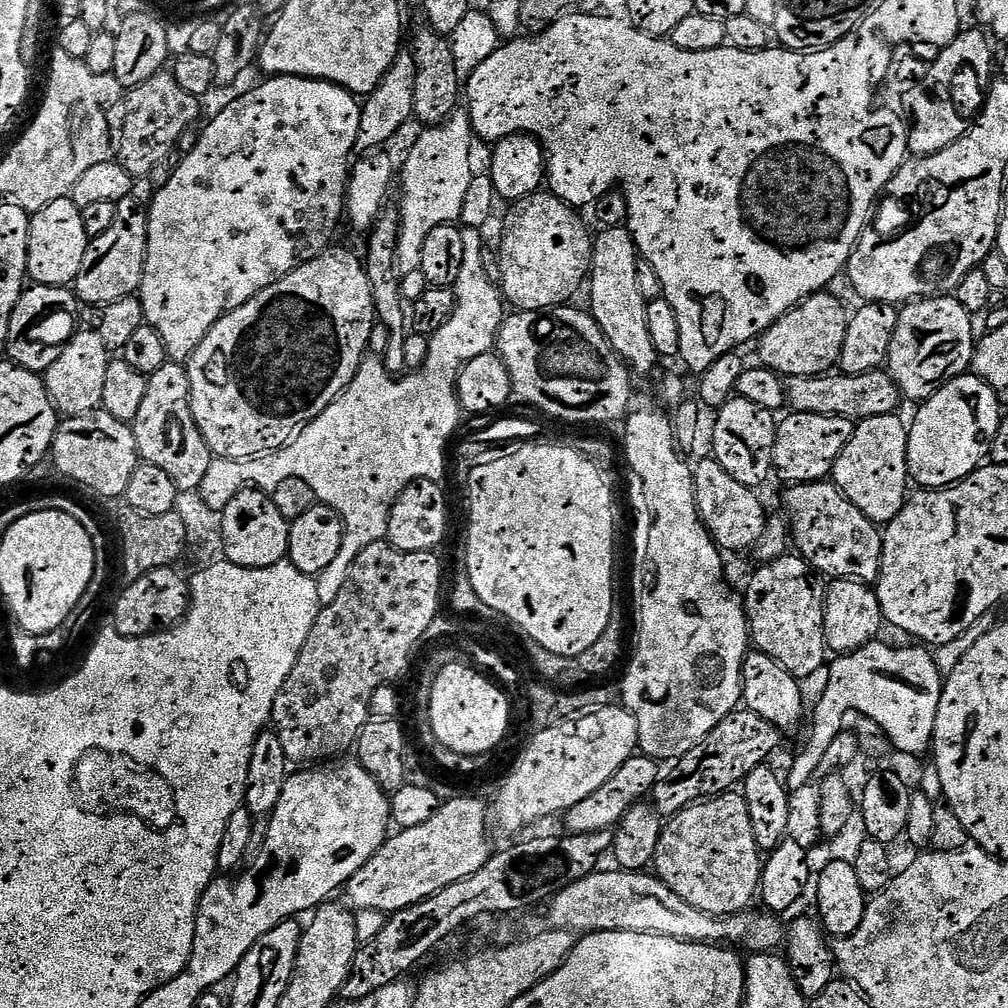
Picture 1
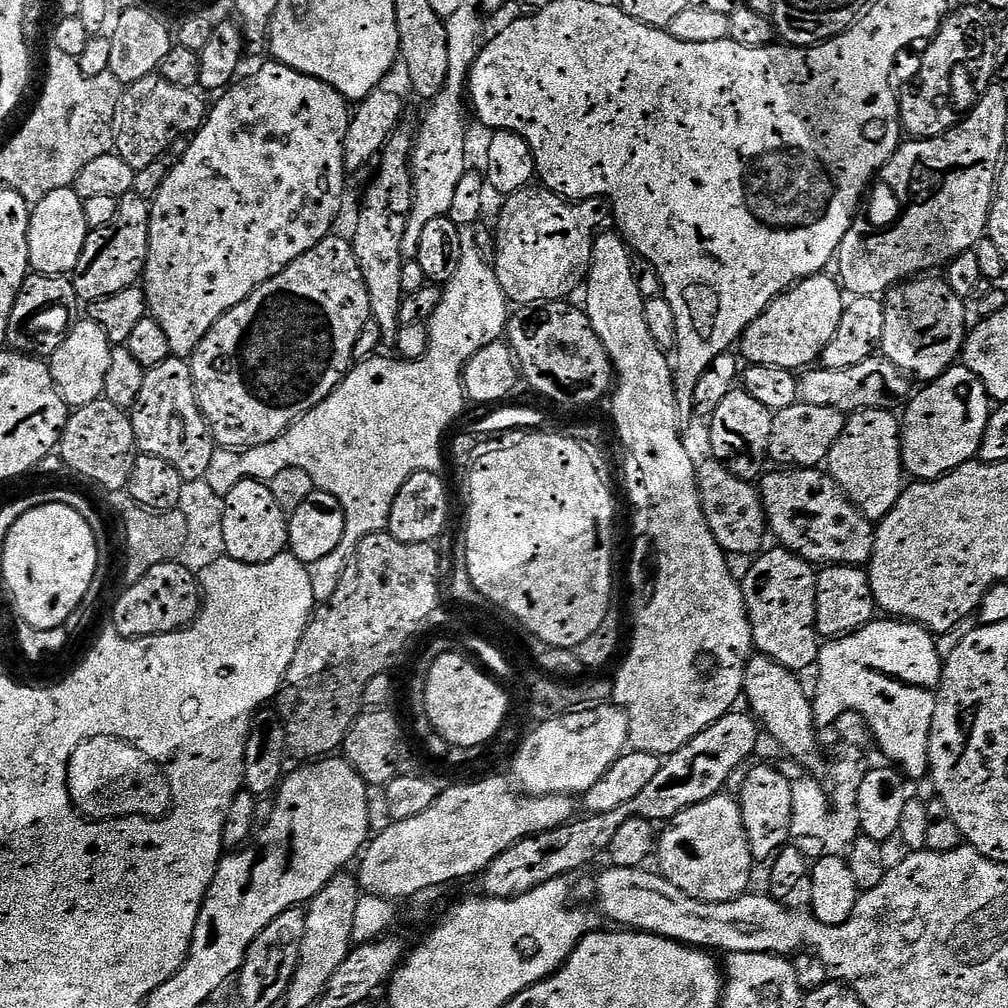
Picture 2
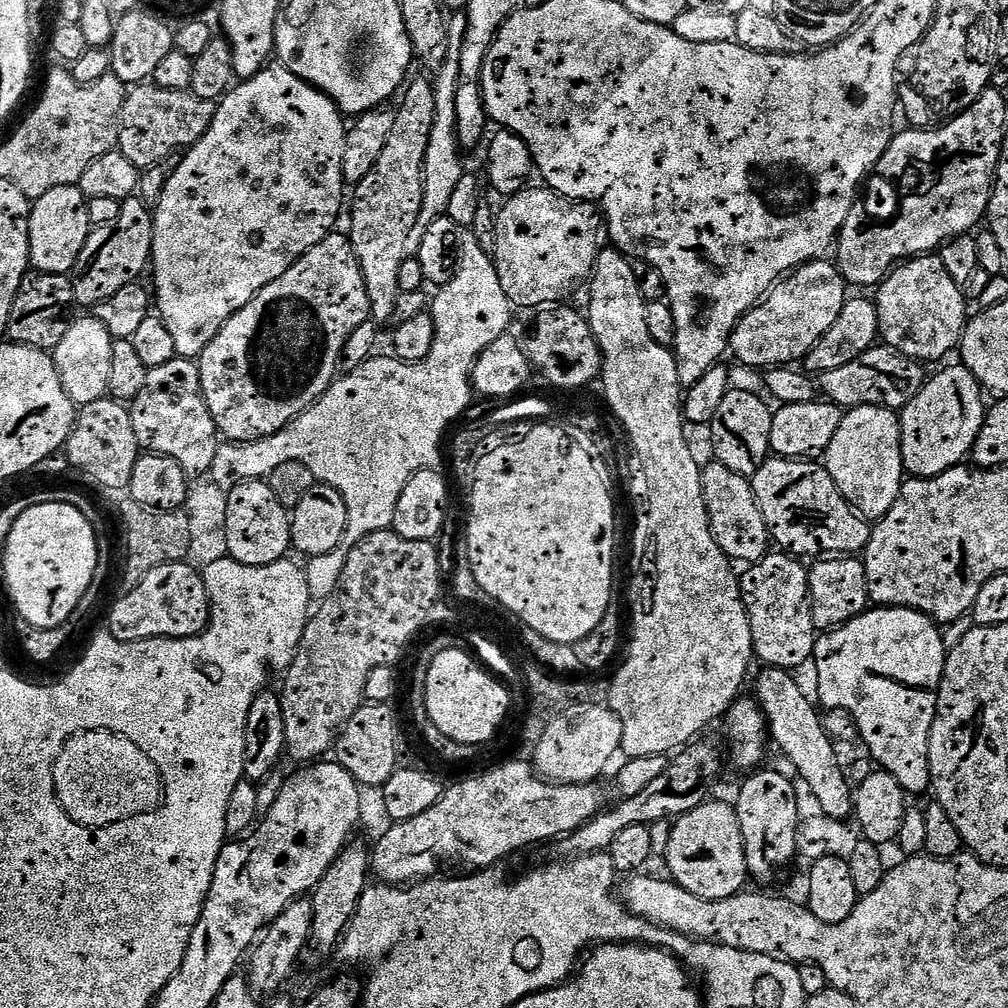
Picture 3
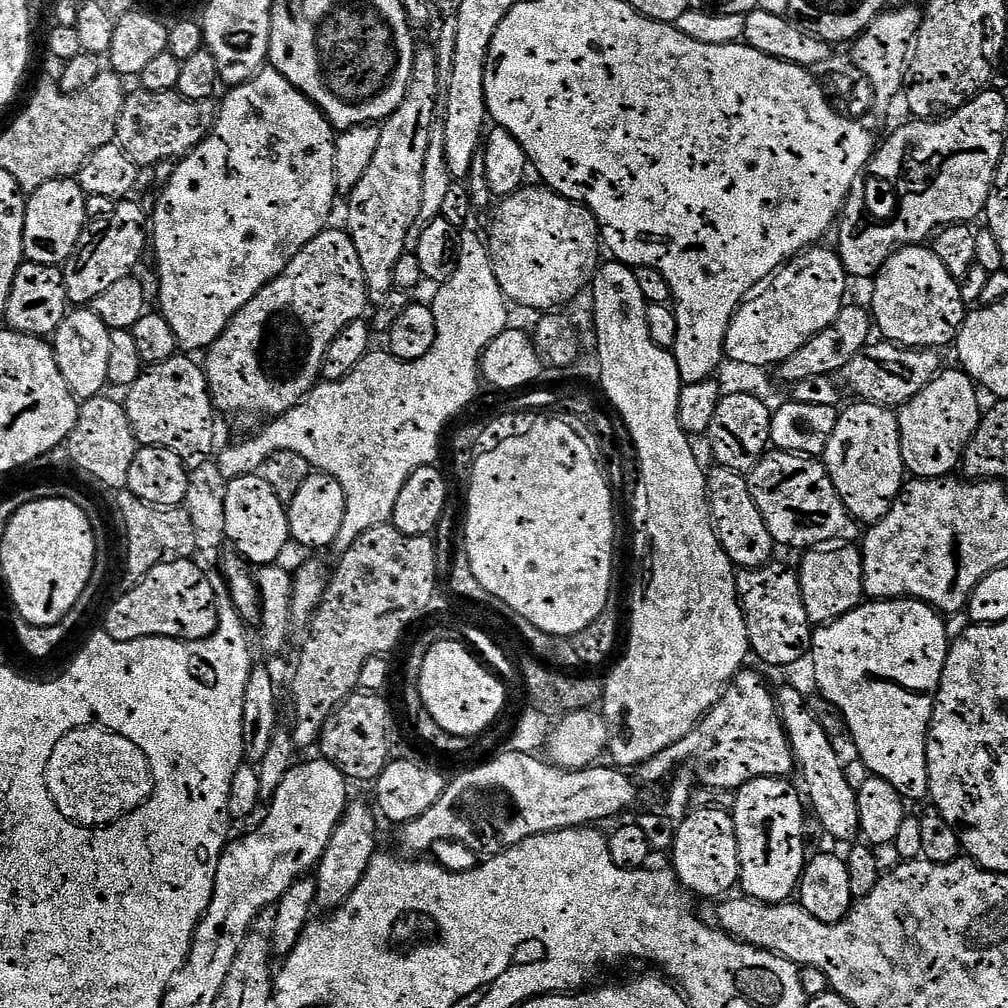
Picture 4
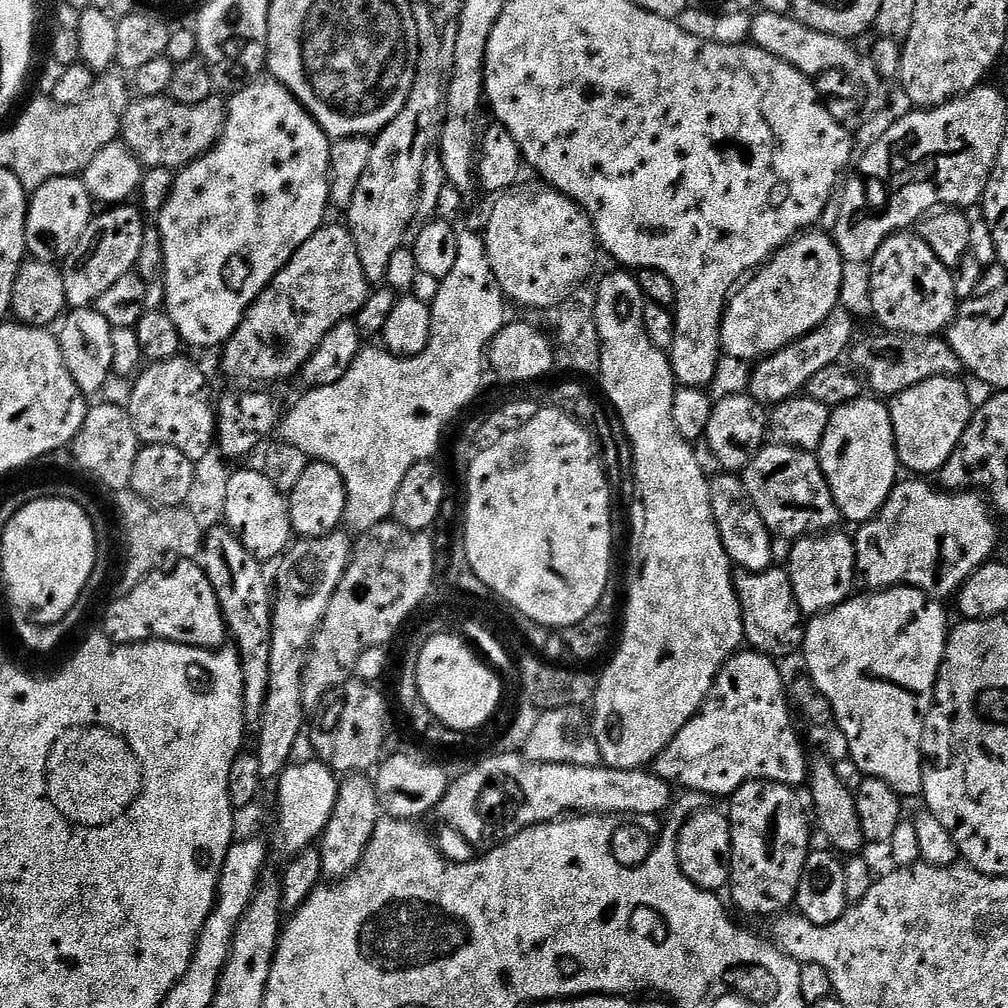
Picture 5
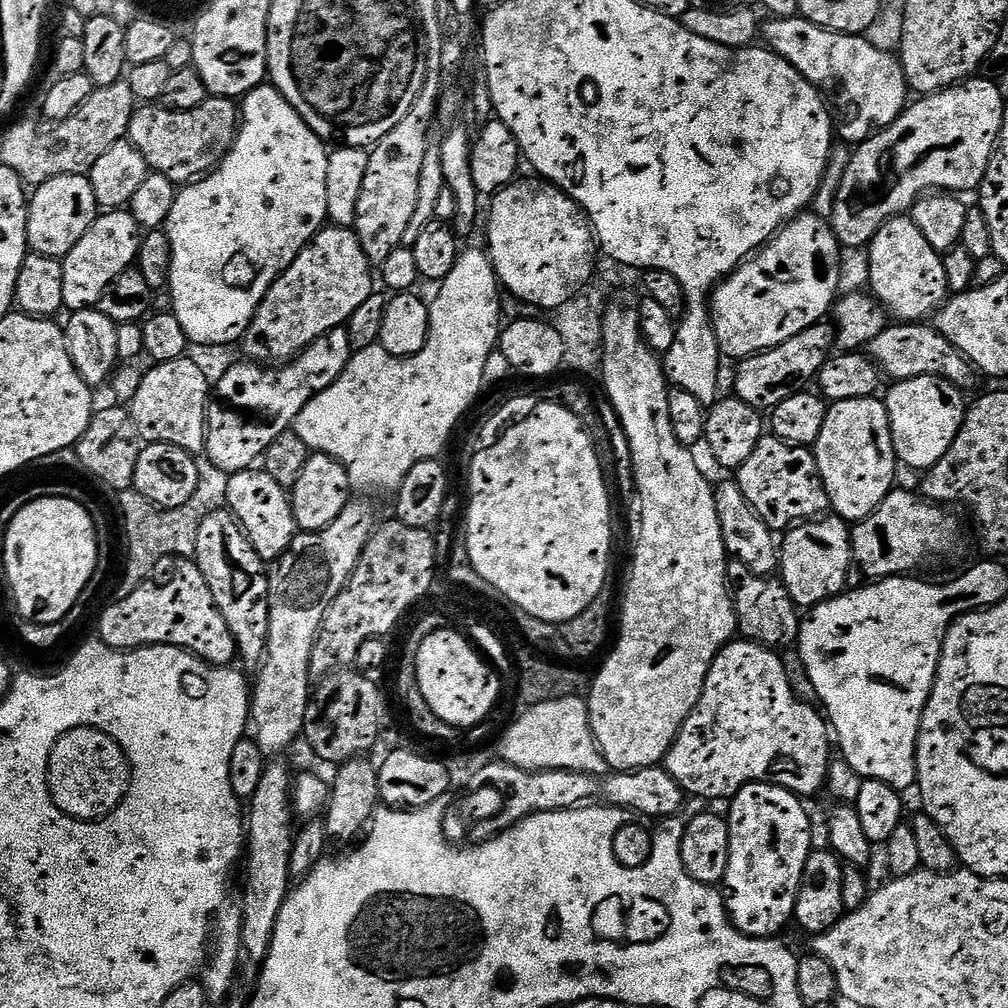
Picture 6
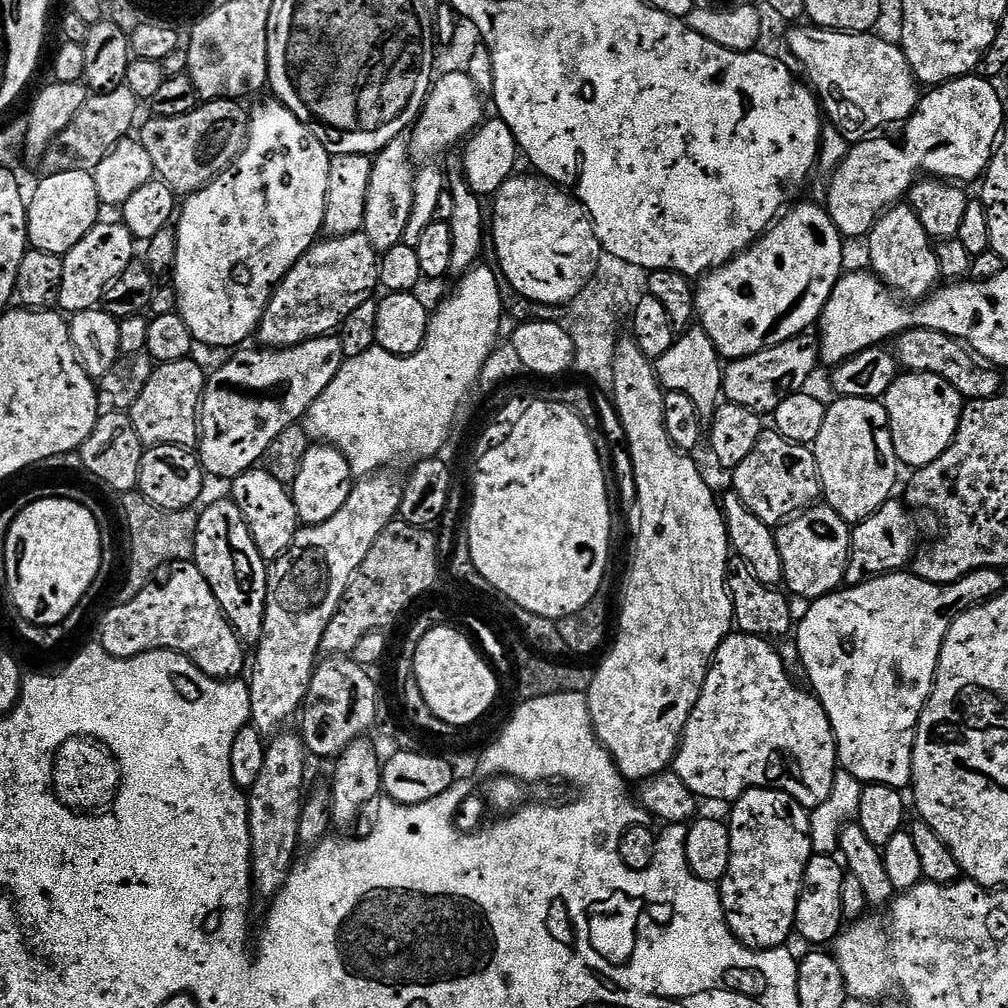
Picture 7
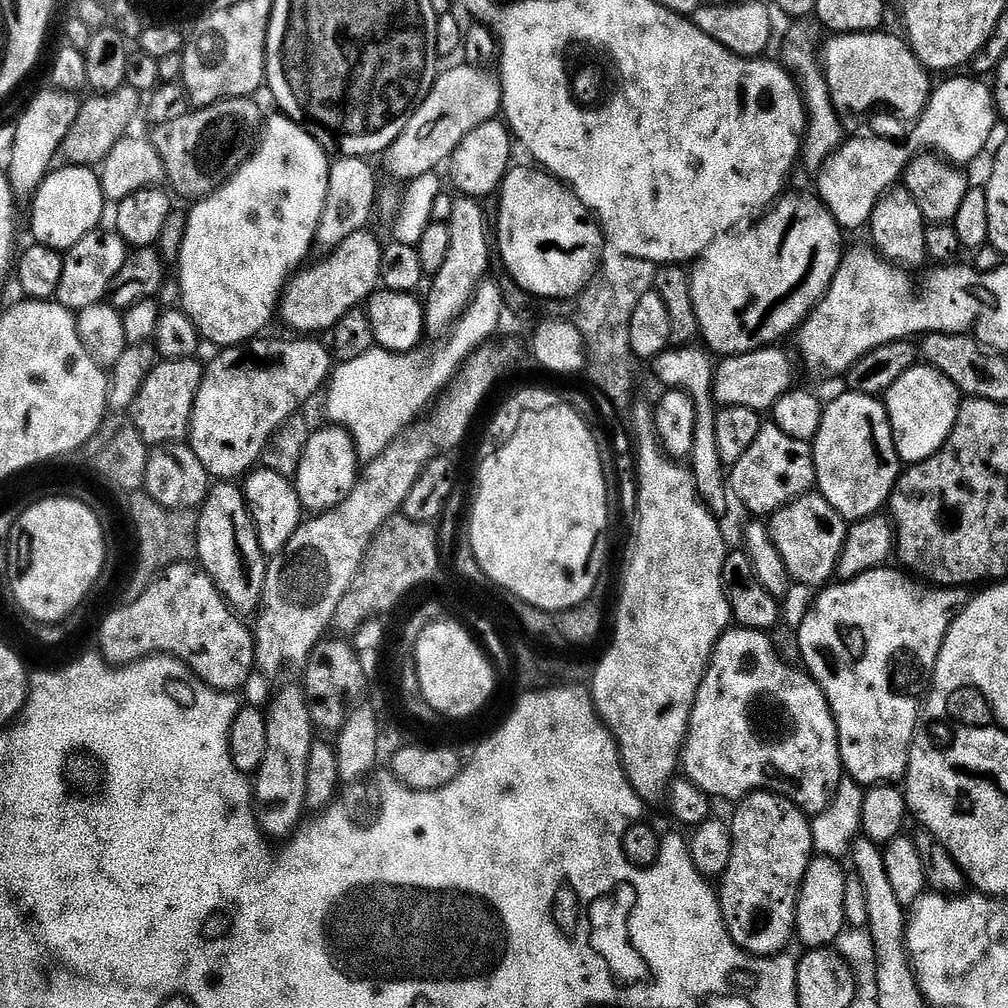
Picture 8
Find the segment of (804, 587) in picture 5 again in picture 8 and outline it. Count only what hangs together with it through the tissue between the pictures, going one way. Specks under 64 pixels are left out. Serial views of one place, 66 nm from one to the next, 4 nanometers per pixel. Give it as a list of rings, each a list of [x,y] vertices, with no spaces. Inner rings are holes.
[[[809,494],[798,497],[785,508],[780,508],[777,512],[772,513],[767,525],[768,533],[774,538],[774,546],[778,546],[778,554],[782,554],[782,558],[786,562],[786,570],[797,585],[805,584],[808,588],[820,590],[836,576],[836,564],[840,561],[849,525],[840,517],[838,510],[834,510],[834,506],[830,506],[830,502],[826,502],[824,496]]]

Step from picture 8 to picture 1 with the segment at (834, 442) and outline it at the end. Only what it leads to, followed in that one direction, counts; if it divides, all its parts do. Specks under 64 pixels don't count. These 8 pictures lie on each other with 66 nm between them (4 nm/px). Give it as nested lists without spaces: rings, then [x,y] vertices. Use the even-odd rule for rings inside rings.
[[[893,414],[859,421],[853,427],[850,442],[846,442],[842,454],[838,454],[830,477],[846,499],[854,502],[854,506],[878,526],[887,526],[904,509],[910,495],[908,429],[905,421],[898,417]]]

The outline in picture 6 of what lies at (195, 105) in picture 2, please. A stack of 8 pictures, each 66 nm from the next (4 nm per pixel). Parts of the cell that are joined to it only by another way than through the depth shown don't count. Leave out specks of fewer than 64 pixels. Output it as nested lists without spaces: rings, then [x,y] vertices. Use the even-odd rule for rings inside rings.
[[[213,96],[204,100],[202,106],[198,106],[194,110],[171,112],[170,109],[159,103],[137,107],[132,114],[127,139],[140,151],[151,171],[170,178],[172,184],[183,186],[191,184],[193,180],[198,180],[202,176],[207,176],[217,164],[224,161],[224,155],[231,150],[232,144],[236,141],[237,131],[237,101],[226,96]]]

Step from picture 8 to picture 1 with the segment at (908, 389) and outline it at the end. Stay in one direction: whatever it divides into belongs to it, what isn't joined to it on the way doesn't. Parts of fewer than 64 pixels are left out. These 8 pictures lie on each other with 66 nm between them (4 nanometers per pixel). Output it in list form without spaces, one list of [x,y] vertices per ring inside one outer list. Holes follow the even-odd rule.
[[[975,374],[945,379],[919,405],[908,429],[908,474],[924,490],[950,488],[981,467],[992,455],[992,443],[1002,419],[996,391]]]

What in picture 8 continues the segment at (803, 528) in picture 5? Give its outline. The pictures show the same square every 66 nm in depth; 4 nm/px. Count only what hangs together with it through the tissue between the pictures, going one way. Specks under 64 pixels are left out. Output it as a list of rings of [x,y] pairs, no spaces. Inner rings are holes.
[[[771,422],[761,423],[758,430],[758,438],[754,438],[750,450],[738,458],[738,462],[730,468],[730,492],[736,496],[752,511],[756,518],[768,518],[780,508],[785,508],[800,496],[809,495],[816,488],[816,467],[814,466],[814,454],[809,442],[798,442],[798,438],[790,438],[790,434],[782,434],[777,424]]]

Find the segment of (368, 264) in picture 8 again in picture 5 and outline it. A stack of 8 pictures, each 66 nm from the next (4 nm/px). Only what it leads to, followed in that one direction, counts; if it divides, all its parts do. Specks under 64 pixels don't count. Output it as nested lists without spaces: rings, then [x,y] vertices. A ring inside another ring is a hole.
[[[329,223],[323,228],[319,228],[315,234],[305,242],[301,248],[295,252],[292,256],[291,262],[275,276],[272,281],[269,282],[267,288],[264,289],[263,294],[257,298],[249,308],[248,313],[244,315],[244,321],[238,326],[238,330],[235,332],[228,343],[223,345],[222,353],[224,352],[224,372],[232,380],[245,380],[245,385],[248,386],[272,386],[268,384],[276,384],[279,380],[288,380],[291,376],[299,377],[304,371],[308,359],[312,357],[318,350],[320,344],[324,339],[328,337],[330,332],[334,330],[336,326],[342,323],[343,320],[351,320],[359,312],[361,306],[368,301],[370,295],[370,285],[366,274],[362,270],[362,258],[358,258],[358,246],[354,246],[354,238],[352,233],[348,231],[347,227],[341,226],[340,228],[336,224]]]

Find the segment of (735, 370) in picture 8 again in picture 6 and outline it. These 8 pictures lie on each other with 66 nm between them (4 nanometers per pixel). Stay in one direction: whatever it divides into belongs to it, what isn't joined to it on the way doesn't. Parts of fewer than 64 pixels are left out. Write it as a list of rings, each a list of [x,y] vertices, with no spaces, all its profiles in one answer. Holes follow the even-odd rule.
[[[821,322],[802,330],[802,334],[794,334],[794,338],[786,338],[786,342],[778,346],[759,352],[756,356],[746,357],[735,365],[735,399],[746,402],[758,410],[777,408],[795,392],[805,391],[811,385],[808,383],[811,380],[813,383],[819,377],[822,366],[833,355],[835,344],[835,327],[831,323]]]

